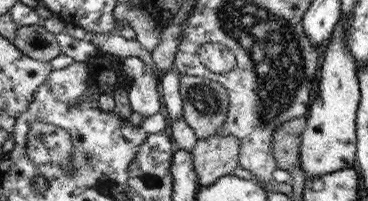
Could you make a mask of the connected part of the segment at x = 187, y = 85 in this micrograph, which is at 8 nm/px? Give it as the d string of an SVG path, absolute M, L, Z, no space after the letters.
M182 75L180 79L180 97L182 99L182 116L194 129L198 139L215 136L225 123L230 104L228 91L217 79L207 79L203 76Z

